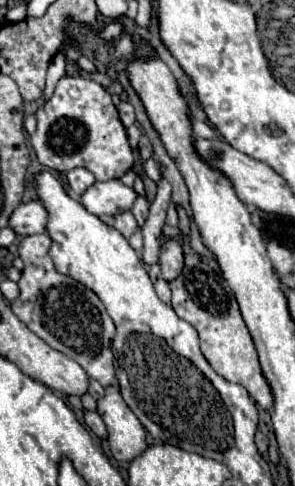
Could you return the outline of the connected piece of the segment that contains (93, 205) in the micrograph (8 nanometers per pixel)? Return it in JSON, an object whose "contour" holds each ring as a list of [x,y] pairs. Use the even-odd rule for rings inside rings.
{"contour":[[[108,180],[108,182],[96,182],[94,186],[90,186],[80,202],[84,204],[84,208],[96,216],[114,216],[130,210],[134,206],[134,200],[138,198],[136,190],[130,186],[124,186],[120,180]]]}

